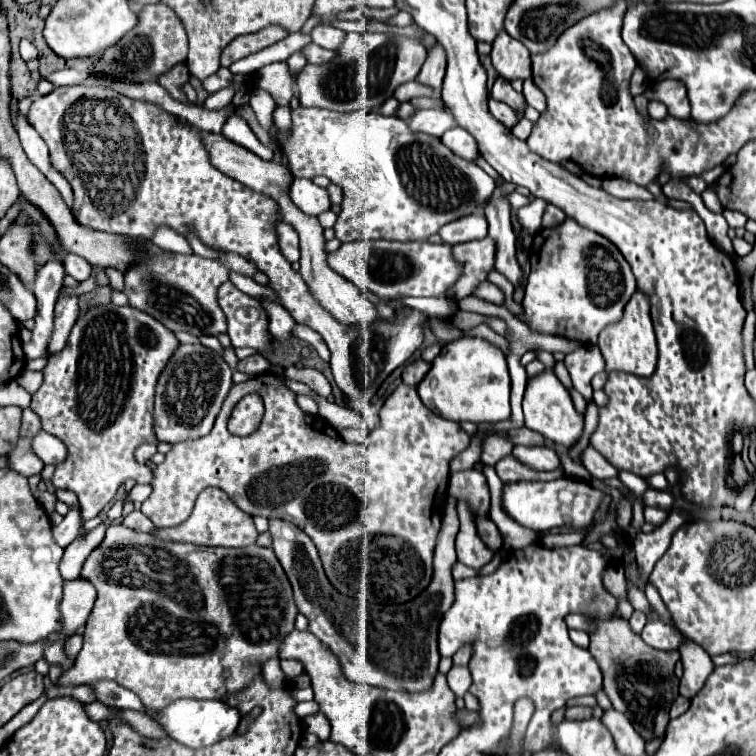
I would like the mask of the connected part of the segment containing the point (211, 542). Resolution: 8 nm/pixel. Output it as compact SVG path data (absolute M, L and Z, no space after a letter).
M205 488L197 498L191 516L183 524L173 528L155 528L151 536L169 542L191 542L203 546L249 546L253 544L253 518L241 512L219 488Z

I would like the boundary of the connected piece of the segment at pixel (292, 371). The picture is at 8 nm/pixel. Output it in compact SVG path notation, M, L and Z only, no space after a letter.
M287 368L285 374L289 380L297 380L297 382L305 382L311 390L315 390L319 396L329 396L331 394L331 386L327 382L327 378L319 372L319 370L311 370L311 368Z

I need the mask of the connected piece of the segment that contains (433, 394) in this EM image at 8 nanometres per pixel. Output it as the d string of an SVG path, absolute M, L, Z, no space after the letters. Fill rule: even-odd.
M465 336L443 344L439 356L431 362L431 370L417 386L417 392L427 408L453 422L487 422L497 424L511 418L509 406L509 370L501 348L479 336Z

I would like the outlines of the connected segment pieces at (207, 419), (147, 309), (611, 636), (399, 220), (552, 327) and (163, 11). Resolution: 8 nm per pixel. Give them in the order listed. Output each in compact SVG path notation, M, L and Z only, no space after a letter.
M181 344L181 348L173 354L173 360L169 360L169 366L163 368L161 378L157 382L157 392L155 392L155 434L161 442L183 442L183 440L193 440L201 438L211 432L213 422L221 410L221 404L225 396L231 390L231 368L223 360L219 352L213 352L201 344Z
M141 248L141 252L135 254L133 264L129 264L129 268L125 270L123 278L125 278L125 296L129 298L129 304L149 316L153 316L155 320L159 320L161 324L165 324L169 330L173 332L189 332L193 336L219 336L227 332L227 318L217 304L217 289L225 280L229 280L229 272L235 272L252 277L258 268L254 263L241 257L223 250L217 250L218 258L203 258L197 254L177 254L177 252L161 252L161 254L151 254L145 252Z
M591 616L587 618L593 626L593 630L589 632L589 652L599 662L599 668L603 672L603 688L613 702L613 708L623 712L645 740L663 736L669 722L669 708L679 694L679 680L673 672L677 660L681 658L679 650L665 652L651 648L641 640L639 634L631 630L629 622L623 616L613 616L607 620Z
M299 106L291 112L293 124L289 132L279 130L275 124L271 134L287 158L287 164L297 178L327 176L343 188L341 214L335 222L335 236L341 242L355 240L427 240L447 222L473 214L493 194L495 180L487 176L475 162L459 160L439 138L413 132L409 124L397 116L381 116L377 112L333 112L323 108Z
M573 218L537 232L529 250L529 262L531 274L523 298L525 314L519 320L531 330L565 336L583 344L597 344L599 332L623 318L623 308L637 290L631 266L617 246L605 236L583 228Z
M147 4L139 12L139 22L133 32L125 34L115 46L103 52L103 58L95 64L97 70L105 74L117 74L133 82L147 82L155 80L157 74L167 72L177 62L187 58L187 40L185 28L177 20L175 12L165 4Z

